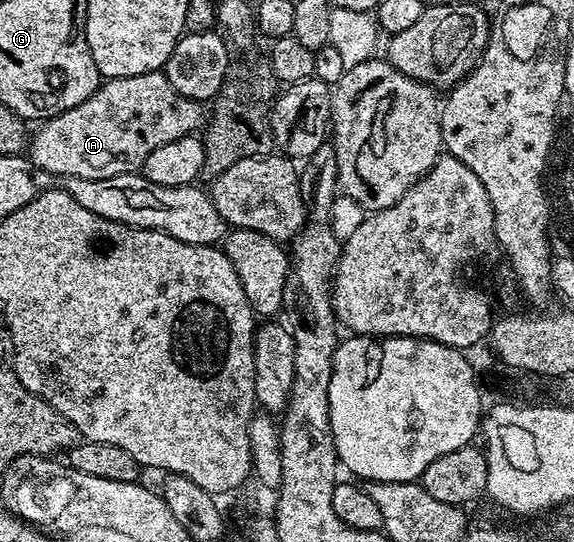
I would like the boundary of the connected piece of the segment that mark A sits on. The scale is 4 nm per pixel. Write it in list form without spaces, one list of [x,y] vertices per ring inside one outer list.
[[[153,70],[140,76],[107,79],[99,85],[96,93],[76,108],[43,121],[38,132],[31,135],[26,152],[30,162],[38,170],[59,178],[76,175],[82,179],[107,179],[141,171],[142,165],[148,160],[148,156],[152,156],[152,152],[156,152],[156,148],[172,140],[197,135],[207,121],[208,110],[203,103],[180,96],[180,92],[176,92],[176,88],[168,84],[162,70]]]

